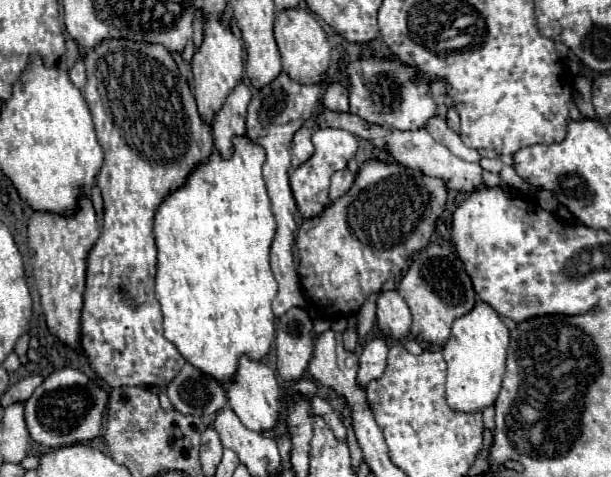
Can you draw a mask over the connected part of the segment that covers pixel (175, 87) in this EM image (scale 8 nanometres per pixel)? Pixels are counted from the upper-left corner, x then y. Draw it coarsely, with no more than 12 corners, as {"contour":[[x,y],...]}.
{"contour":[[105,39],[83,97],[105,161],[81,351],[169,385],[153,215],[213,151],[163,45]]}

